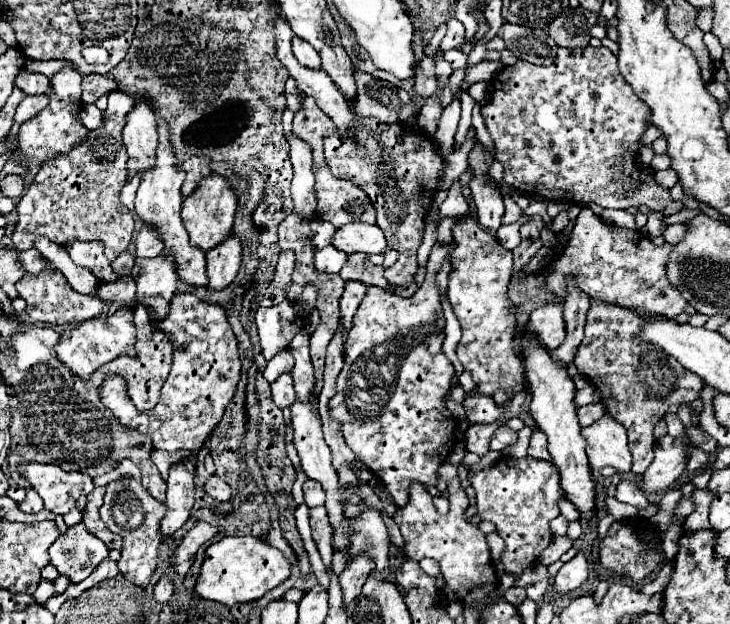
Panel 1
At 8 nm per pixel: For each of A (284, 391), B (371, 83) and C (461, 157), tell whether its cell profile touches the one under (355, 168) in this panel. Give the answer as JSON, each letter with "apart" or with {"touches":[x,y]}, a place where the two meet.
{"A":"apart","B":{"touches":[378,120]},"C":{"touches":[439,174]}}

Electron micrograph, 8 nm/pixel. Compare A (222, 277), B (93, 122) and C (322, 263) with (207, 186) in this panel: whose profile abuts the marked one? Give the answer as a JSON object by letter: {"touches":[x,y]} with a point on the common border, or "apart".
{"A":{"touches":[220,242]},"B":"apart","C":"apart"}

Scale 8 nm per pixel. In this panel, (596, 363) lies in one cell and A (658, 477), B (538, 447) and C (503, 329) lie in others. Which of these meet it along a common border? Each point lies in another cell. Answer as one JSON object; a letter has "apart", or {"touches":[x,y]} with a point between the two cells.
{"A":{"touches":[652,459]},"B":"apart","C":"apart"}

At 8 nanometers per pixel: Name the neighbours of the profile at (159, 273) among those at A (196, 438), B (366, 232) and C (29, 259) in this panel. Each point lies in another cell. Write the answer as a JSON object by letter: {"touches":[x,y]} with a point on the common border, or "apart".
{"A":{"touches":[168,308]},"B":"apart","C":"apart"}

